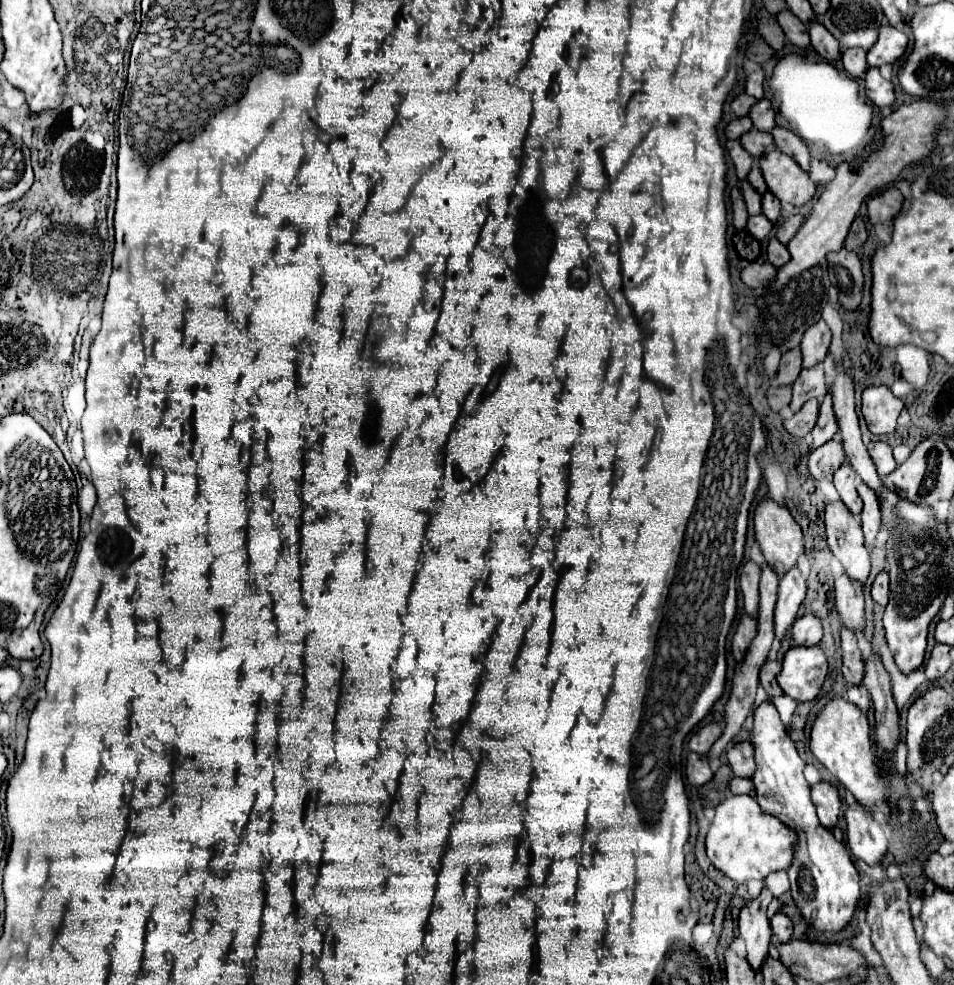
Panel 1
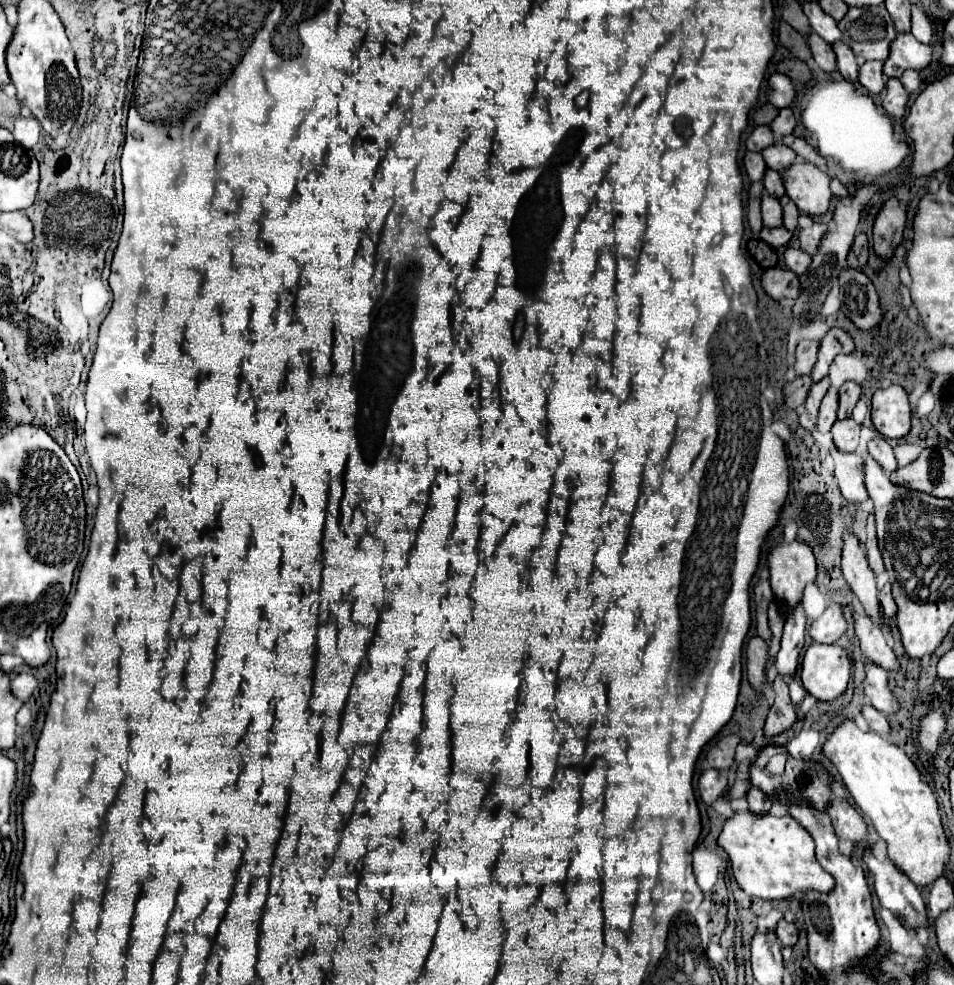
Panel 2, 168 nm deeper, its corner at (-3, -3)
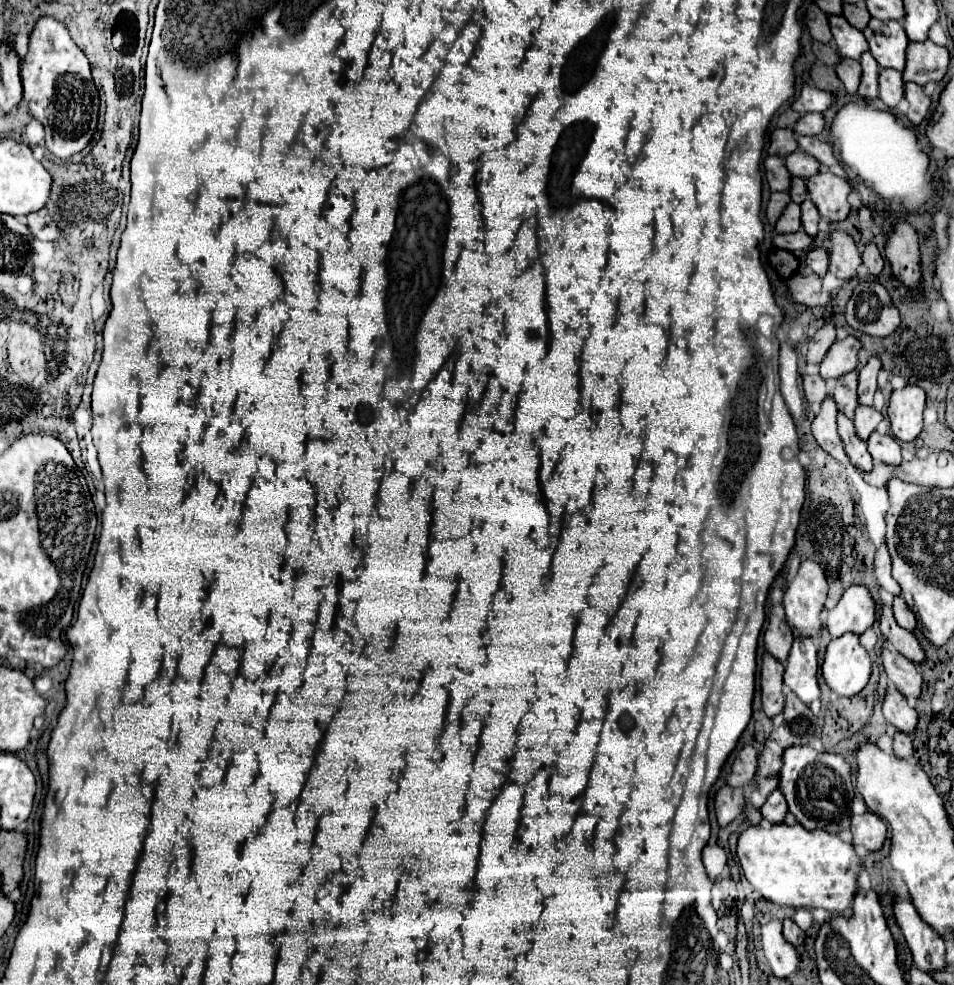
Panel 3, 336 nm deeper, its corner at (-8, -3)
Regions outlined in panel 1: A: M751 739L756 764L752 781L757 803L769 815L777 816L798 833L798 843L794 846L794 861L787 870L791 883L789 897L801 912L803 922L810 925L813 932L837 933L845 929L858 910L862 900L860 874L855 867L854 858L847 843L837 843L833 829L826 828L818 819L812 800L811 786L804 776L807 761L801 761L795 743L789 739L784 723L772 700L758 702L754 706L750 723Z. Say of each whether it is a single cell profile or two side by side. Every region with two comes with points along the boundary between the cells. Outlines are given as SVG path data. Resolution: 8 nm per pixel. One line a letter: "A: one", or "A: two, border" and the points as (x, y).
A: one

